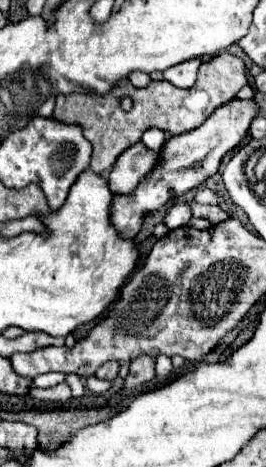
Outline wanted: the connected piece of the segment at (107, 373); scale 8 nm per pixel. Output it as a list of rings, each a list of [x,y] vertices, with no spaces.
[[[109,361],[109,363],[101,365],[95,375],[97,375],[99,379],[109,379],[109,381],[113,381],[113,379],[117,377],[117,373],[119,373],[119,363],[117,363],[117,361]]]

